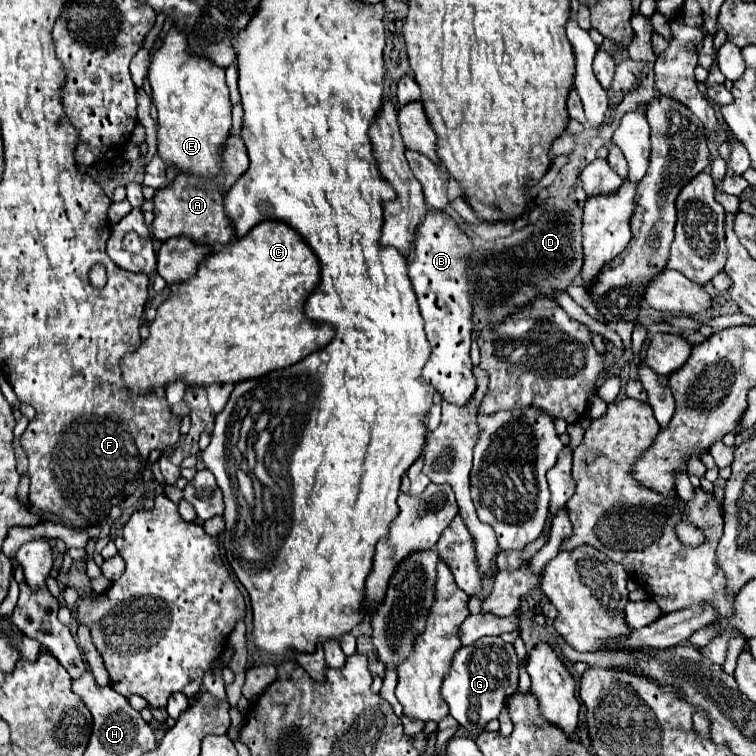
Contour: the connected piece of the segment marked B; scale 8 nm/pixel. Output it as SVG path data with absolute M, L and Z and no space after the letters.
M429 210L415 232L413 256L409 264L409 278L419 300L421 316L425 320L425 334L431 344L431 358L423 368L423 378L435 386L443 400L451 404L467 404L475 392L473 364L469 358L471 344L471 314L473 302L469 296L469 256L473 254L471 238L455 224L455 220L439 210Z

